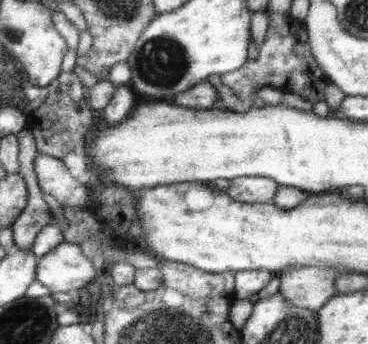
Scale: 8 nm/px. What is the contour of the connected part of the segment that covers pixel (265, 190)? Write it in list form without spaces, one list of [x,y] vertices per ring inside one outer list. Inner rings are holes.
[[[238,177],[230,179],[226,192],[234,201],[244,203],[270,203],[280,184],[267,177]]]

